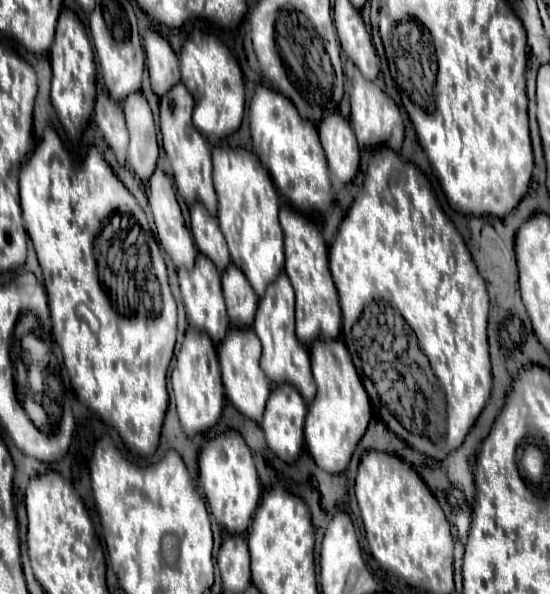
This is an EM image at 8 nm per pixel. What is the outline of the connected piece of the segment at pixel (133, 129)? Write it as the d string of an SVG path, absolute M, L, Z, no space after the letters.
M141 91L125 99L123 111L125 111L127 129L129 129L127 165L137 179L147 183L155 171L157 157L159 157L153 113Z

